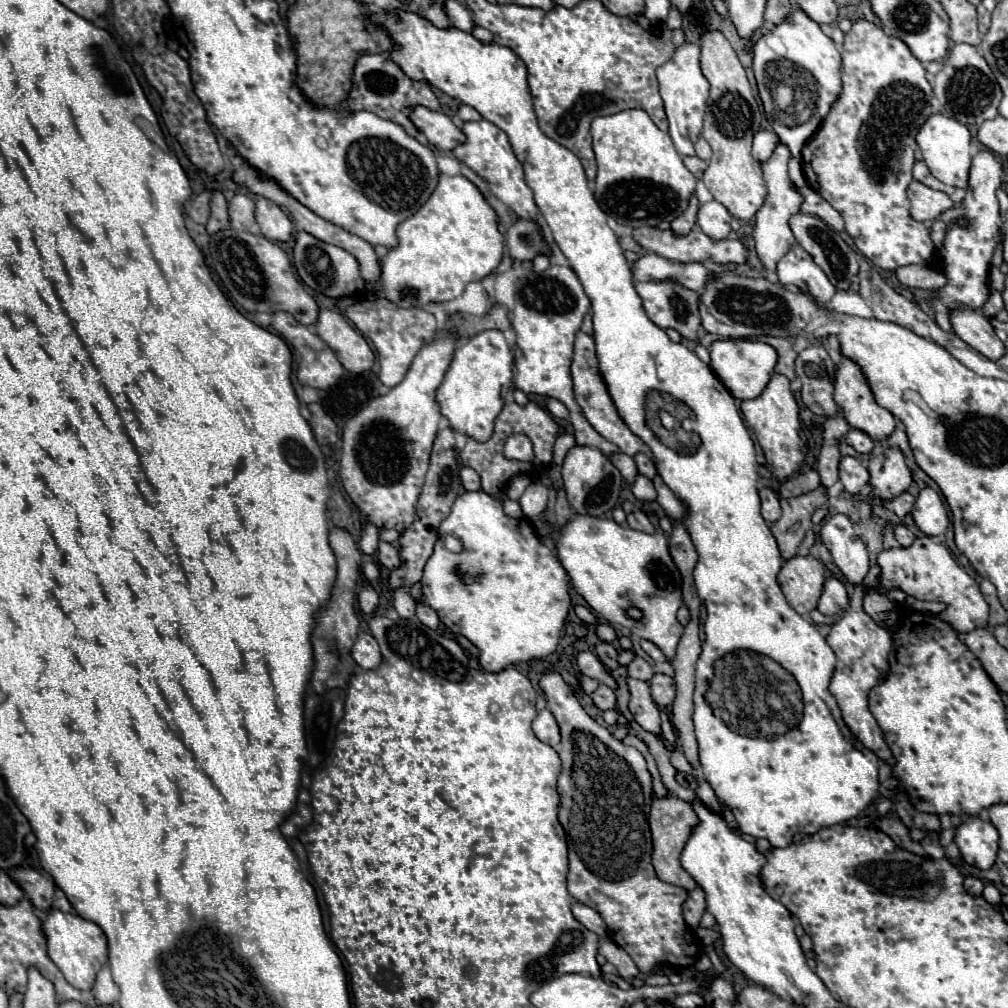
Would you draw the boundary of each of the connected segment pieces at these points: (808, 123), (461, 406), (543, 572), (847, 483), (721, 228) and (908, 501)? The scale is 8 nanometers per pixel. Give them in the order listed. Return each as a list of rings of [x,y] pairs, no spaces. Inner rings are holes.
[[[794,9],[780,25],[754,43],[754,75],[772,129],[792,155],[800,157],[804,143],[814,135],[834,99],[840,95],[840,51],[834,41],[822,33],[816,21],[812,21],[802,9]],[[780,83],[788,83],[796,89],[794,103],[786,109],[774,105],[774,93]]]
[[[482,331],[460,345],[436,391],[440,413],[448,419],[450,429],[474,441],[488,441],[494,431],[494,419],[504,407],[504,397],[512,387],[512,351],[502,331]]]
[[[484,491],[464,493],[460,495],[450,515],[440,523],[438,529],[442,535],[456,535],[464,551],[452,553],[444,547],[442,539],[436,541],[432,557],[424,565],[422,577],[422,593],[440,621],[452,631],[468,641],[472,641],[480,649],[480,665],[484,671],[496,673],[520,661],[532,661],[548,657],[556,651],[560,641],[560,631],[564,627],[566,615],[570,611],[570,583],[566,581],[566,571],[560,565],[556,553],[546,547],[540,535],[536,535],[534,525],[528,519],[512,519],[504,513],[502,501],[494,499]]]
[[[842,457],[842,461],[840,461],[840,481],[850,495],[858,495],[862,491],[862,487],[868,485],[870,473],[862,465],[862,461],[858,461],[856,457]]]
[[[710,201],[700,205],[698,211],[698,227],[712,239],[726,239],[732,233],[732,215],[728,213],[728,209],[718,203],[718,201]]]
[[[906,491],[904,495],[898,495],[898,497],[894,497],[892,499],[892,509],[894,509],[894,513],[902,519],[906,513],[910,513],[912,511],[912,507],[914,507],[914,497]]]

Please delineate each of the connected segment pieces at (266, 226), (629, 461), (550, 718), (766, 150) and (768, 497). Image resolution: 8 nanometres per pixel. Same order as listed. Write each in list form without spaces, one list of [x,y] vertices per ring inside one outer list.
[[[256,199],[256,221],[262,235],[270,241],[288,241],[292,237],[292,221],[274,201]]]
[[[616,451],[616,453],[610,453],[610,461],[612,461],[612,465],[616,465],[616,469],[620,469],[622,477],[628,485],[632,485],[632,481],[636,481],[638,469],[636,469],[636,463],[632,457],[628,457],[622,451]]]
[[[542,709],[538,713],[538,717],[534,719],[532,723],[532,731],[534,735],[544,741],[546,745],[558,749],[558,743],[560,743],[560,731],[558,731],[558,723],[554,719],[554,715],[548,711],[548,709]]]
[[[758,131],[754,135],[754,147],[752,147],[754,159],[760,163],[768,161],[768,157],[772,157],[776,145],[778,145],[778,137],[772,131]]]
[[[762,487],[762,489],[760,489],[760,499],[762,499],[762,517],[764,517],[768,523],[776,521],[776,519],[780,517],[780,513],[782,513],[778,495],[776,495],[772,489]]]

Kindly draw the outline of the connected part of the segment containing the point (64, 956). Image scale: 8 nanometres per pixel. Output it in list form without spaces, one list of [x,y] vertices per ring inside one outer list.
[[[52,909],[48,913],[48,919],[42,923],[42,929],[48,939],[48,955],[64,973],[66,981],[76,989],[92,989],[98,971],[108,961],[108,941],[104,931],[96,923],[86,921],[74,913],[62,913],[60,909]]]

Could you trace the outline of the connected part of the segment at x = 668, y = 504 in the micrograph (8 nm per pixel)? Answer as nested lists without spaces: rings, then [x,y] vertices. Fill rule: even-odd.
[[[656,475],[656,483],[654,483],[656,491],[658,491],[658,505],[668,513],[670,519],[678,519],[682,521],[684,517],[684,505],[674,497],[674,493],[664,485],[664,481],[660,479],[660,475]]]

